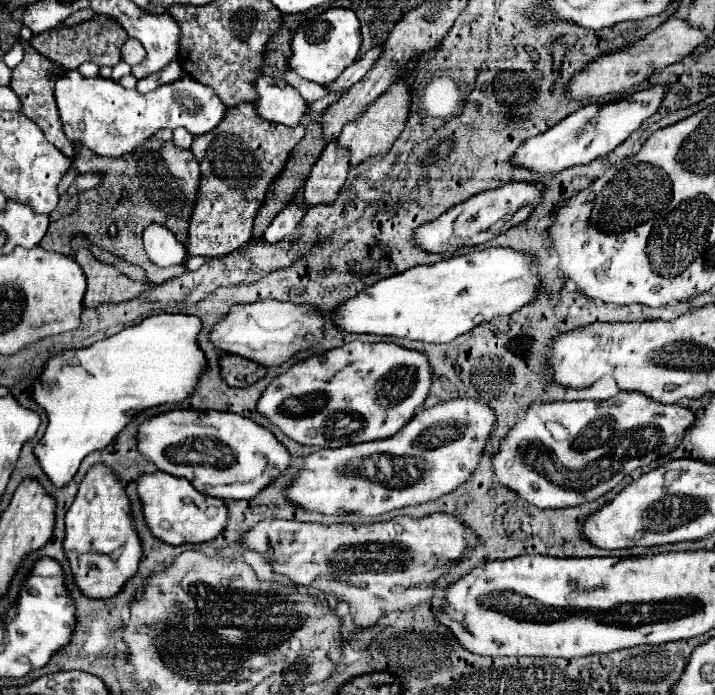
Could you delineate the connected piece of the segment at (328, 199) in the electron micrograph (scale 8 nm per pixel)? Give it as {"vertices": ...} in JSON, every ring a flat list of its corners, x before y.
{"vertices":[[336,141,328,143,304,183,304,203,332,205,348,177,348,161,346,149,340,149]]}

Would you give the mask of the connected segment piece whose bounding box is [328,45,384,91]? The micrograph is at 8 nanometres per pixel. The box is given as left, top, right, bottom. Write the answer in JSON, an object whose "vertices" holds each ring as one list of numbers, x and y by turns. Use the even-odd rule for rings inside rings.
{"vertices":[[382,45,372,47,372,49,370,49,362,59,358,59,356,63,352,63,352,65,342,73,342,77,340,77,338,81,334,81,332,85,328,85,328,89,330,89,330,91,350,89,350,85,360,83,360,81,362,81,362,77,366,77,368,69,372,69,372,65,378,61,378,55,380,55,380,53,384,53]]}

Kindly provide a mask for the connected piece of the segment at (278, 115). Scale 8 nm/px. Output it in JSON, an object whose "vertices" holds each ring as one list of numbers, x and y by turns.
{"vertices":[[260,75,256,79,256,91,260,95,256,101,258,113,272,123,296,127,308,115,308,101,284,79]]}

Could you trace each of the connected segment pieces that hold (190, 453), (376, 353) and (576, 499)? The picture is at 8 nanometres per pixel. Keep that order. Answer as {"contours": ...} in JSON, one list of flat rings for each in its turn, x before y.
{"contours":[[[174,409,140,425,138,449,146,455,160,471,166,471,176,477,188,479,200,493,220,497,220,499,252,499,260,489,266,489,272,479,282,475,282,469,288,469,292,455,288,449,262,425,248,421,246,417,236,417,236,413,204,413,190,409]],[[350,341,276,377,262,393,258,411,302,445,344,447,396,435,422,409,430,387,432,367,424,353,384,341]],[[620,391,616,397,606,401,556,401,544,405,532,405,526,417,520,419,500,445,494,457,494,471,500,485,514,489,520,497,540,509,574,507,582,503,596,501,598,497,612,491,638,467,648,467,652,463,652,449,676,449,688,425,696,421,694,411,684,405,672,403,664,405,644,397,644,393]]]}

